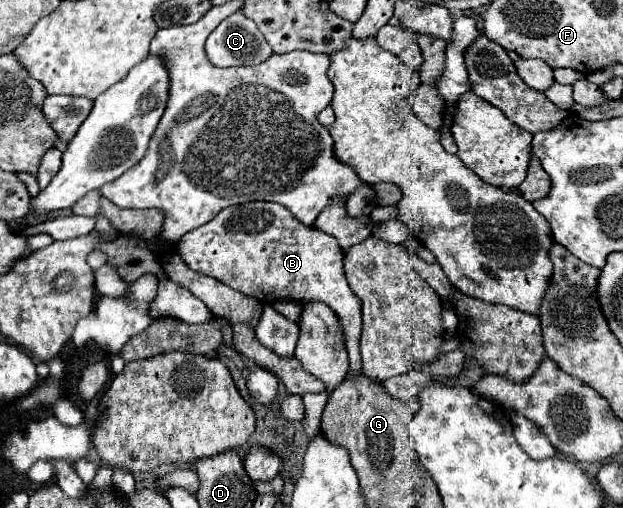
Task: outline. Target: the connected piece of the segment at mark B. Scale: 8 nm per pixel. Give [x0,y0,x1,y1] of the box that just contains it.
[177,201,361,377]

